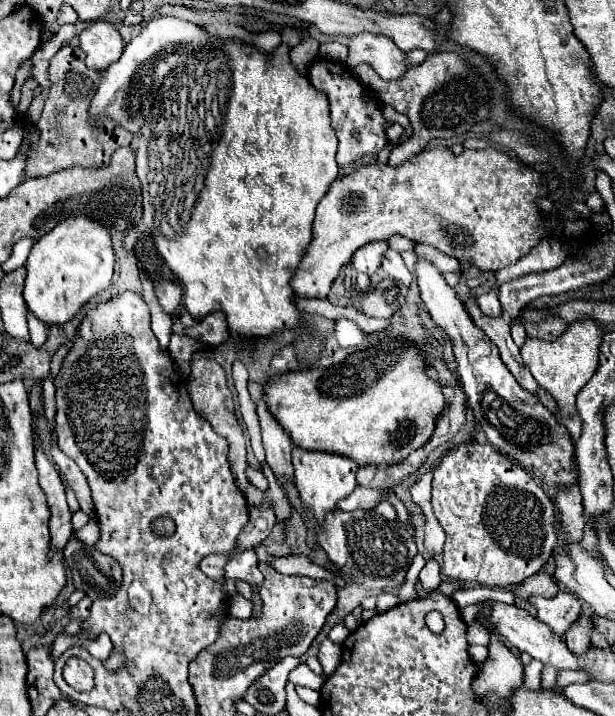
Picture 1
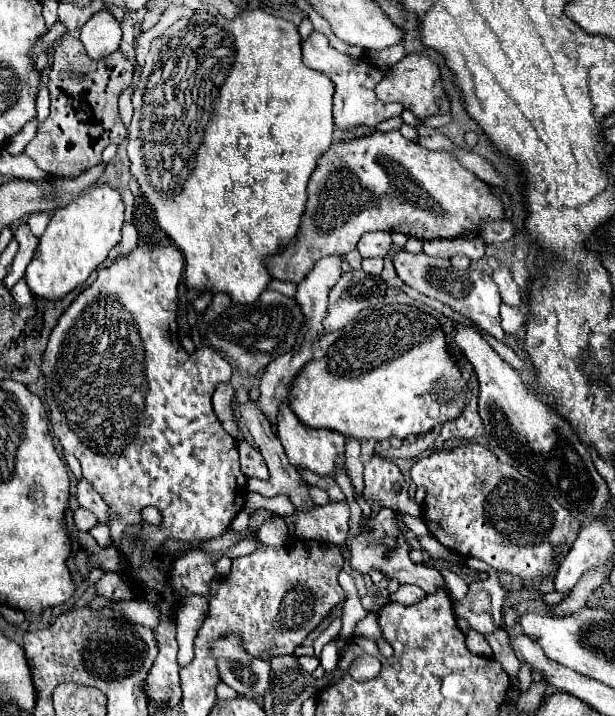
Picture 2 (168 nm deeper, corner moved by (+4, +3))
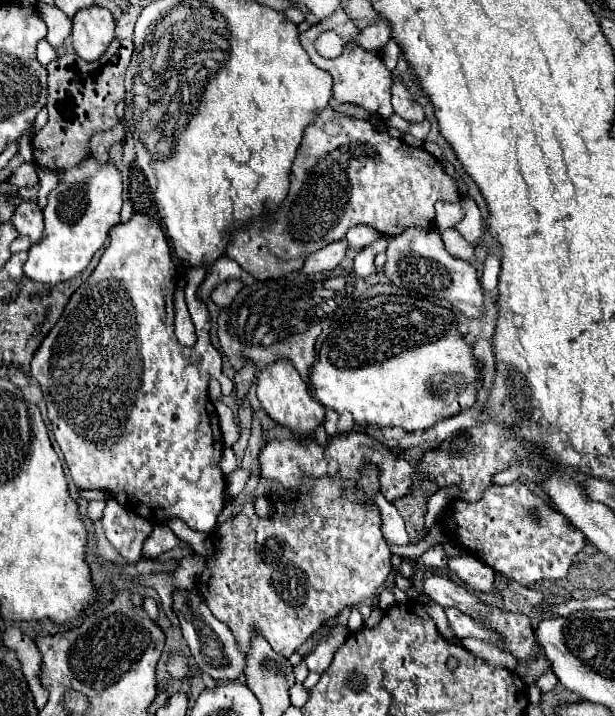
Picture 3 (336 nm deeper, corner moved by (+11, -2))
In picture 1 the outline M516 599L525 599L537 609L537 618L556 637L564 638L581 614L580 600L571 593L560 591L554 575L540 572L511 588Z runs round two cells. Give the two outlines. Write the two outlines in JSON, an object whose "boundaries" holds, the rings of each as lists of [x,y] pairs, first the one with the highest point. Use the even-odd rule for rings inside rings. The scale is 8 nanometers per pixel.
{"boundaries":[[[[540,572],[529,577],[523,583],[511,588],[516,599],[530,598],[531,595],[544,596],[551,598],[560,592],[559,585],[555,581],[554,575]]],[[[560,591],[551,598],[531,595],[526,601],[537,609],[536,617],[556,637],[564,638],[566,632],[572,628],[571,624],[582,615],[582,603],[571,593]]]]}

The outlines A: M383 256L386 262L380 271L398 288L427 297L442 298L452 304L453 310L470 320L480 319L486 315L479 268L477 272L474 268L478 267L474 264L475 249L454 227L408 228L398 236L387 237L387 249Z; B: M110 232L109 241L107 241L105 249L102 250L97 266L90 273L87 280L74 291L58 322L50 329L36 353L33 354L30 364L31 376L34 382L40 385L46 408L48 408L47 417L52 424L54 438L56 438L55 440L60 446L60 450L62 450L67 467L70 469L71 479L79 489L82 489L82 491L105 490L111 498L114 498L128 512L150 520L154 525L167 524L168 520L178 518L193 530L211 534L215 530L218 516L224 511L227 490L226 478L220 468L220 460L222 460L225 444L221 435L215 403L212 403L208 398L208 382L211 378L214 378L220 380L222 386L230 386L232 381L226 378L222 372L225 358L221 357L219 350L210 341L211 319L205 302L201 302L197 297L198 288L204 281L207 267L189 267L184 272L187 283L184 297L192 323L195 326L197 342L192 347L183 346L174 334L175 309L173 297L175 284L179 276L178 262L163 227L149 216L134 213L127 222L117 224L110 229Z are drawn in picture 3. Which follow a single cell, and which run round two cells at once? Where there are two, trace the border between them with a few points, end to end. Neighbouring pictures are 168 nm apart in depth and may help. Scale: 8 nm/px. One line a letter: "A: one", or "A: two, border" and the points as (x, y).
A: two, border (439, 229), (439, 238), (442, 241), (443, 247), (455, 257), (473, 263)
B: one

